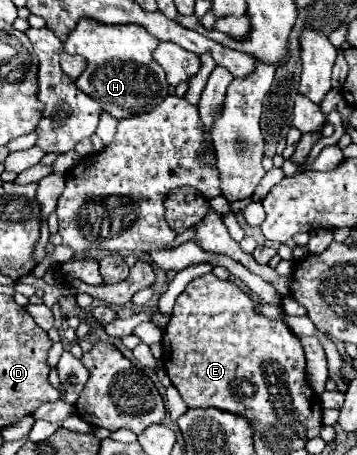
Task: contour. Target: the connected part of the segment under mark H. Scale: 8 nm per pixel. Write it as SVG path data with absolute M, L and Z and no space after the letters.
M83 19L77 29L69 33L65 51L81 55L87 61L85 71L75 81L77 87L99 101L115 119L127 119L135 113L145 113L147 103L157 103L167 95L169 83L165 71L151 57L157 47L157 39L141 25L101 25L93 19Z

